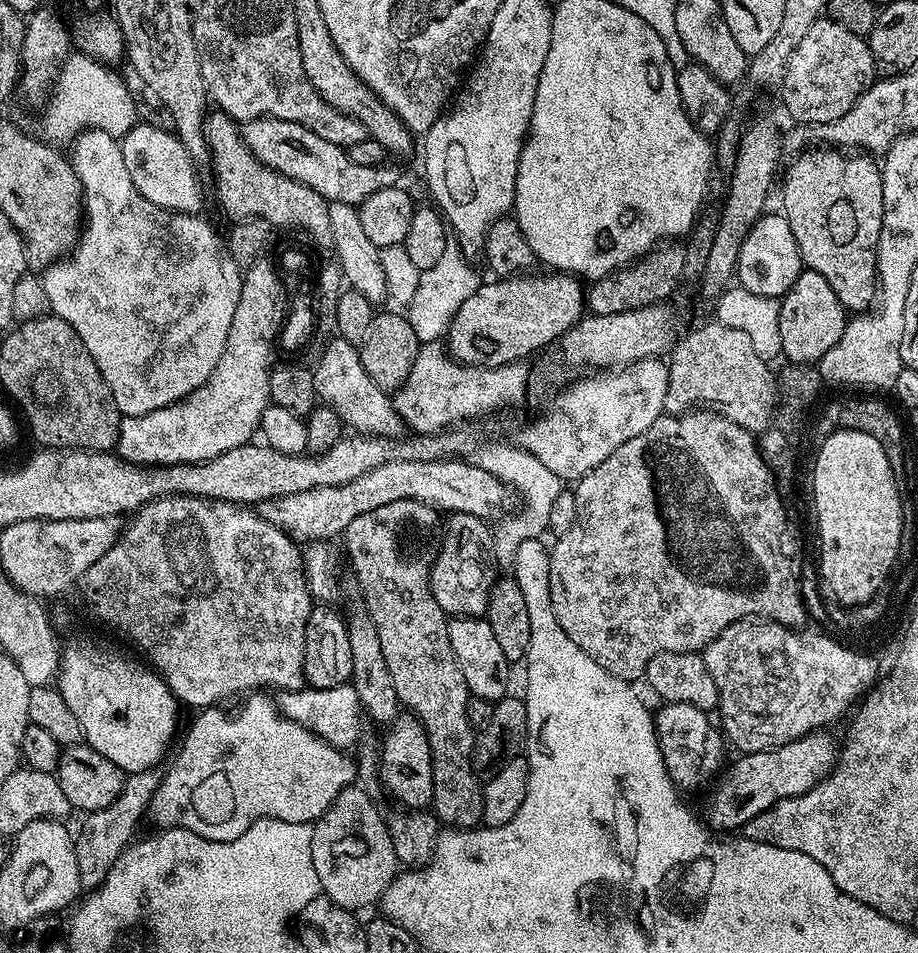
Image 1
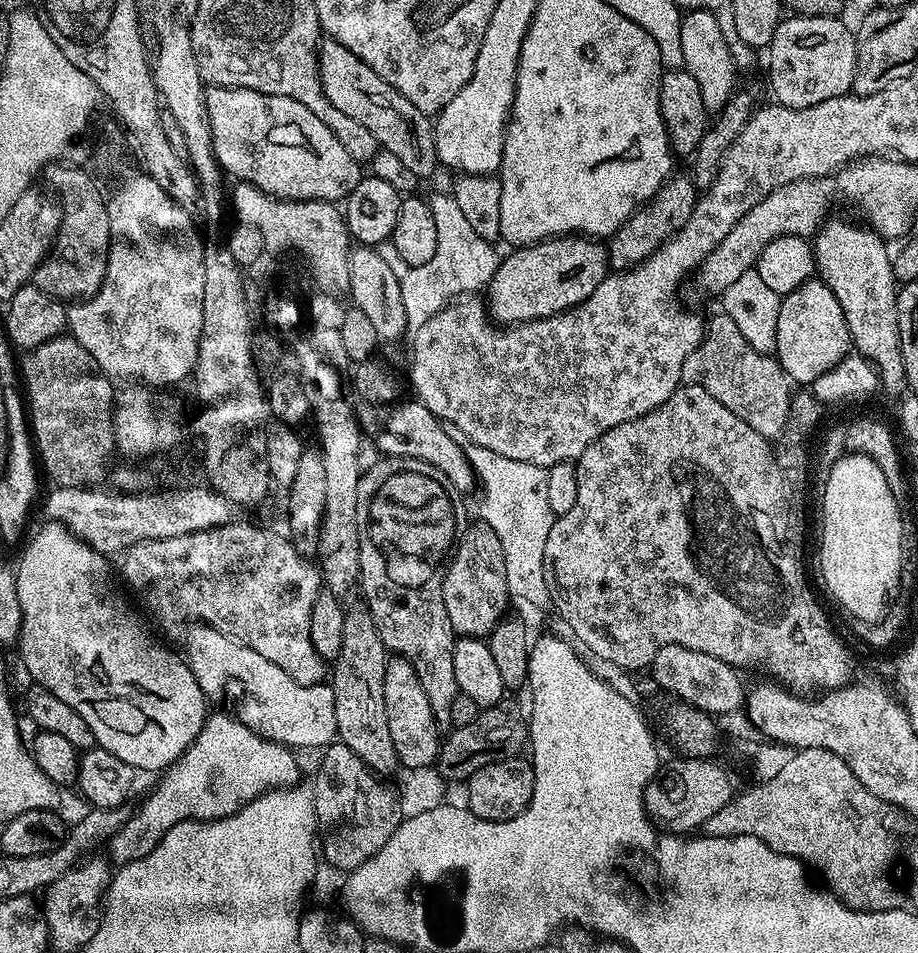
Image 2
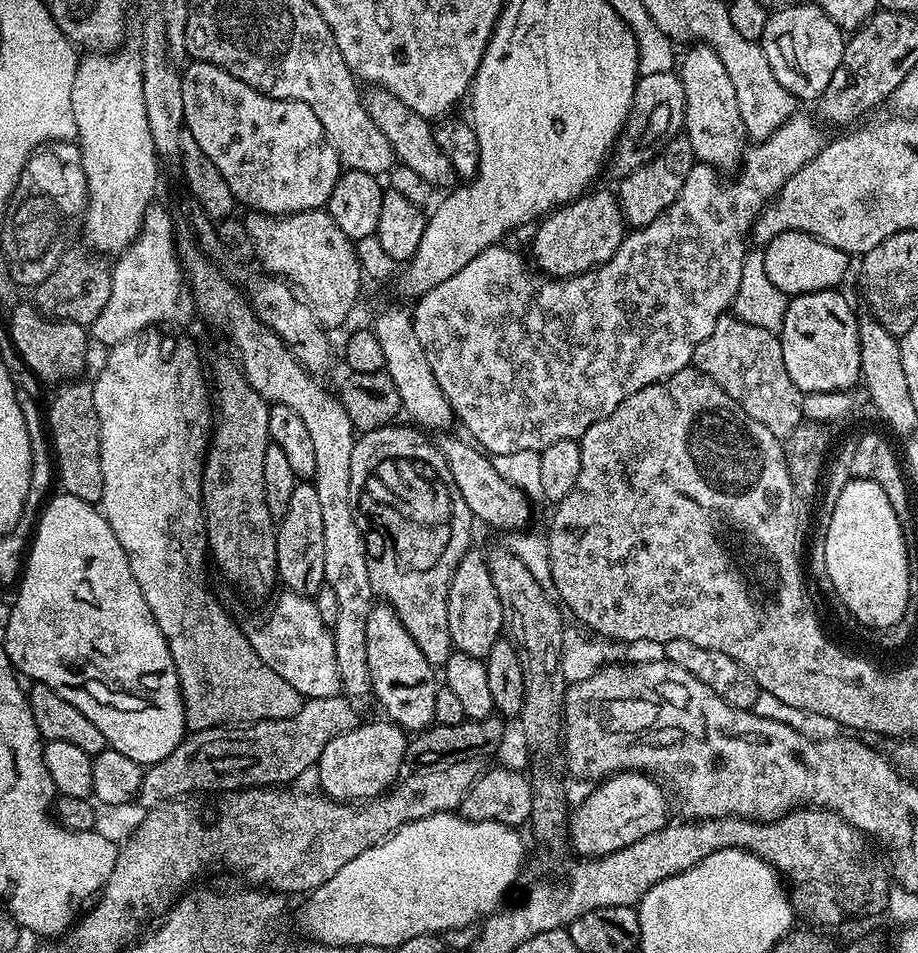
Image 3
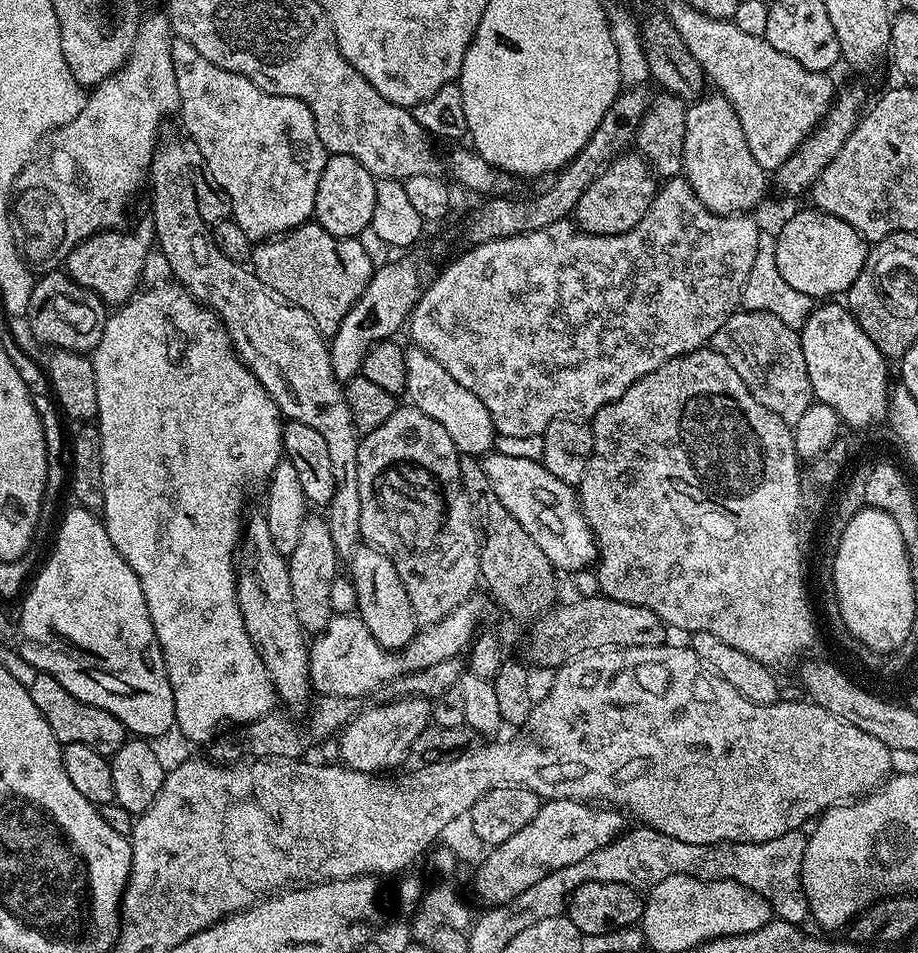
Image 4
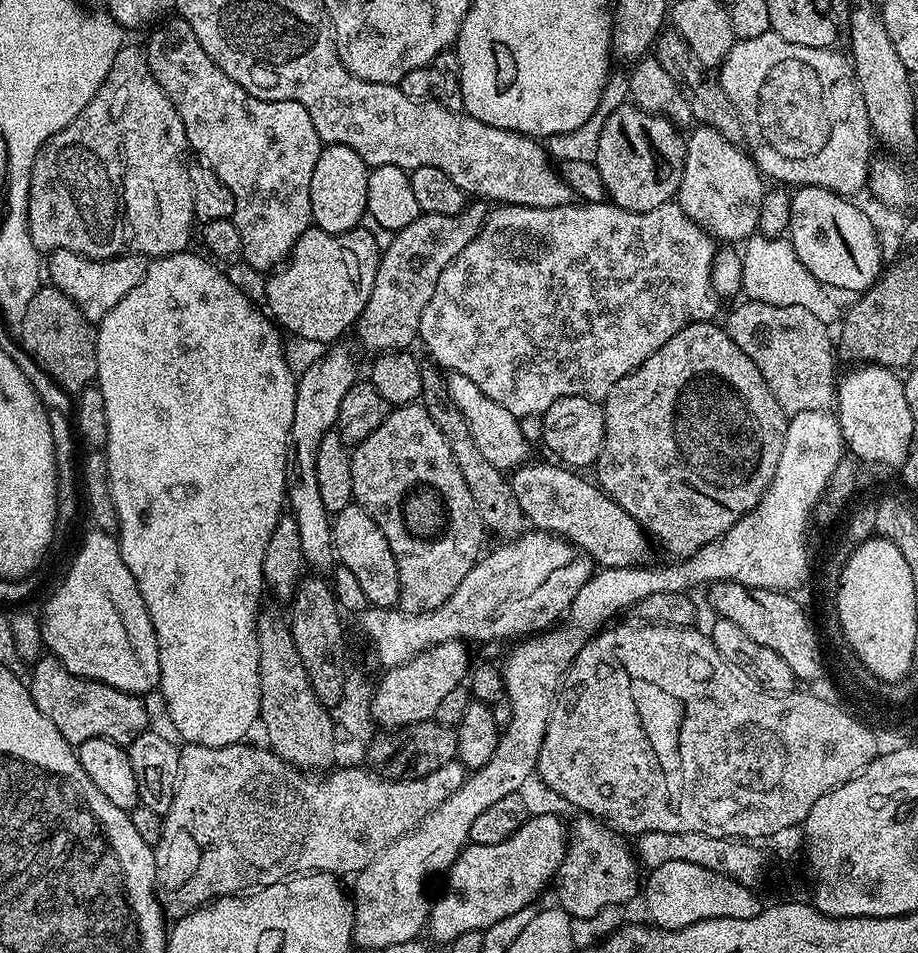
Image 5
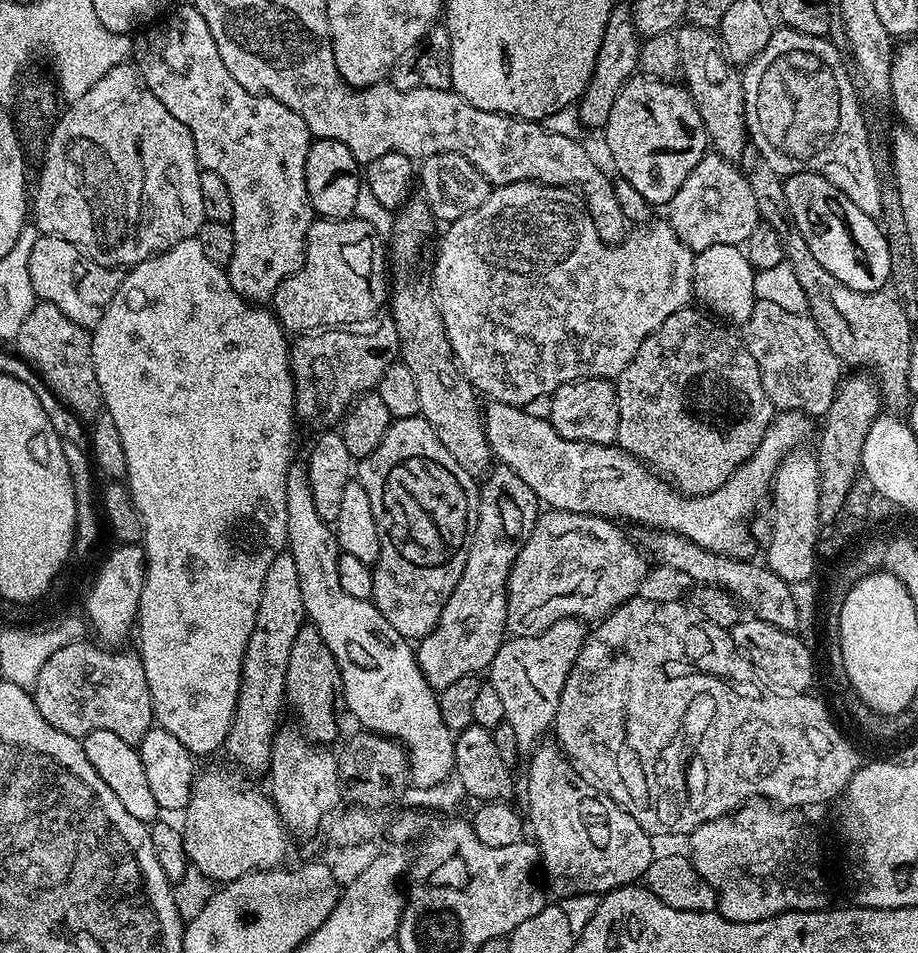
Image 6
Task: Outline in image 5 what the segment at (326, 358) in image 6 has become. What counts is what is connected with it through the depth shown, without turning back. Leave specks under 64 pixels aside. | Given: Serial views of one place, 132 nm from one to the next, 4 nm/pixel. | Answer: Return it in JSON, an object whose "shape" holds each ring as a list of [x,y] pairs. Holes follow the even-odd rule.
{"shape":[[[472,202],[458,214],[426,212],[393,235],[390,246],[380,253],[370,298],[354,328],[372,354],[408,350],[413,347],[412,343],[417,343],[422,310],[430,306],[430,298],[434,298],[434,286],[438,278],[442,278],[442,270],[446,270],[452,259],[482,230],[489,211],[487,203]]]}

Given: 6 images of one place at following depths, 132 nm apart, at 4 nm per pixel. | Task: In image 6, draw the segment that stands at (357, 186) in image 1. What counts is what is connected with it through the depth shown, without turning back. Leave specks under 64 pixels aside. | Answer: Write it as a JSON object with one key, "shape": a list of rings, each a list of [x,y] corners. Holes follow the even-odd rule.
{"shape":[[[177,3],[175,7],[165,12],[155,22],[147,25],[135,37],[134,63],[139,68],[146,86],[150,86],[150,90],[154,90],[154,98],[158,98],[158,102],[162,102],[162,106],[166,106],[166,110],[170,110],[170,114],[174,114],[174,118],[178,118],[178,122],[182,122],[182,126],[186,126],[186,130],[190,130],[190,134],[194,138],[196,158],[200,162],[201,169],[218,174],[226,182],[226,187],[230,189],[230,202],[234,202],[234,214],[231,222],[234,230],[234,258],[230,258],[230,262],[226,265],[230,286],[234,286],[236,293],[246,300],[268,302],[271,301],[281,282],[287,276],[292,276],[304,265],[304,248],[308,244],[308,231],[314,219],[312,203],[306,190],[306,154],[314,137],[309,132],[306,122],[298,114],[294,114],[294,110],[290,110],[290,106],[282,106],[282,102],[278,102],[274,98],[257,96],[255,92],[242,87],[232,77],[230,70],[226,70],[226,62],[222,62],[222,54],[218,54],[214,34],[210,34],[210,26],[206,26],[206,18],[202,18],[202,14],[196,9],[195,3],[179,4]]]}

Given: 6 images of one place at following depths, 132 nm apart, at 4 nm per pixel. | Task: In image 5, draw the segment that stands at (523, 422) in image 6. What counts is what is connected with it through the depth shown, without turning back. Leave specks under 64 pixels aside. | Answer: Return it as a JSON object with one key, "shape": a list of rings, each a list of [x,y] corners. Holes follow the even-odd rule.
{"shape":[[[457,372],[449,373],[445,384],[451,400],[466,418],[466,426],[470,426],[470,438],[474,438],[474,446],[478,446],[480,453],[490,461],[490,466],[501,470],[515,470],[529,459],[530,445],[522,438],[519,419],[510,414],[506,406],[498,406],[498,402],[486,398],[486,394],[482,394],[482,390],[478,390],[478,386],[470,382],[470,378]]]}

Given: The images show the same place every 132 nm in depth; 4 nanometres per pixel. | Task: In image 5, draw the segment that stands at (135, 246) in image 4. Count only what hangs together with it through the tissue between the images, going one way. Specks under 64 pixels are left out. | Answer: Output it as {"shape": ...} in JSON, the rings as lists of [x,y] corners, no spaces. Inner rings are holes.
{"shape":[[[58,250],[51,253],[46,260],[46,276],[51,287],[62,290],[82,310],[86,319],[99,322],[103,316],[110,314],[146,274],[149,261],[143,256],[116,256],[113,260],[91,260],[89,256],[80,256],[70,250]]]}

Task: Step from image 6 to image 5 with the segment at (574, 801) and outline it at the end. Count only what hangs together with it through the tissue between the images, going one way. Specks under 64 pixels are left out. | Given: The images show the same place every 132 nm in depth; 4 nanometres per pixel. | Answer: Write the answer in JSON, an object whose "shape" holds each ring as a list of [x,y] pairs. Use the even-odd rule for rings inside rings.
{"shape":[[[580,814],[577,817],[576,821],[571,821],[568,849],[562,866],[554,877],[555,903],[573,917],[590,919],[606,906],[611,904],[624,906],[628,904],[627,900],[632,900],[635,896],[637,899],[638,860],[633,849],[629,845],[628,848],[624,845],[623,835],[605,826],[597,817],[587,814]]]}

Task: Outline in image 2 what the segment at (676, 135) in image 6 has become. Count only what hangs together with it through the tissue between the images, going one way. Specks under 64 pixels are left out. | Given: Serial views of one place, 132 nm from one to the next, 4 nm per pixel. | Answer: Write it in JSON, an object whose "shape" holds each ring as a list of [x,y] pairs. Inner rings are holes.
{"shape":[[[583,234],[571,236],[553,236],[538,244],[517,247],[509,256],[500,261],[497,273],[486,287],[486,307],[491,319],[504,326],[511,326],[526,321],[552,317],[586,302],[594,290],[610,275],[608,267],[608,250],[599,239],[589,238]]]}

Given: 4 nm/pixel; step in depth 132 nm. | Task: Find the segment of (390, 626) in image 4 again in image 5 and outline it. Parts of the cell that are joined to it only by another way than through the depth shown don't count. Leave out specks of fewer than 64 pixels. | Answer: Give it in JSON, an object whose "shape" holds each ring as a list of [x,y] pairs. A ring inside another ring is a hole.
{"shape":[[[355,502],[346,505],[341,512],[331,517],[332,547],[337,561],[346,570],[351,570],[354,578],[362,585],[369,605],[373,608],[396,608],[400,602],[400,579],[394,554],[390,550],[390,542],[386,542],[386,534],[366,514],[366,510]]]}

